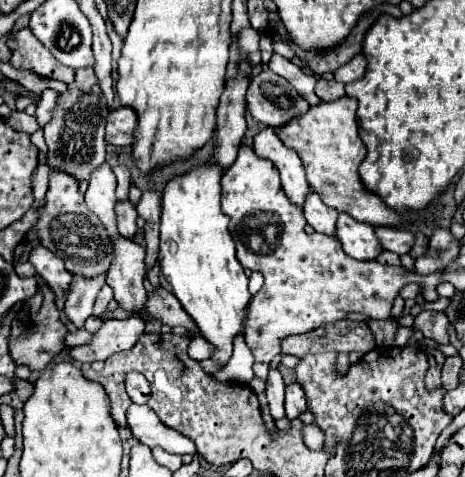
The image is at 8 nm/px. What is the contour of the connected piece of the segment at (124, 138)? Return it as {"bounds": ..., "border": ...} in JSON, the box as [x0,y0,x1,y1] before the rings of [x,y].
{"bounds":[106,107,136,147],"border":[[[118,107],[108,113],[106,123],[106,141],[118,147],[130,145],[134,141],[134,129],[136,129],[136,111],[132,107]]]}

